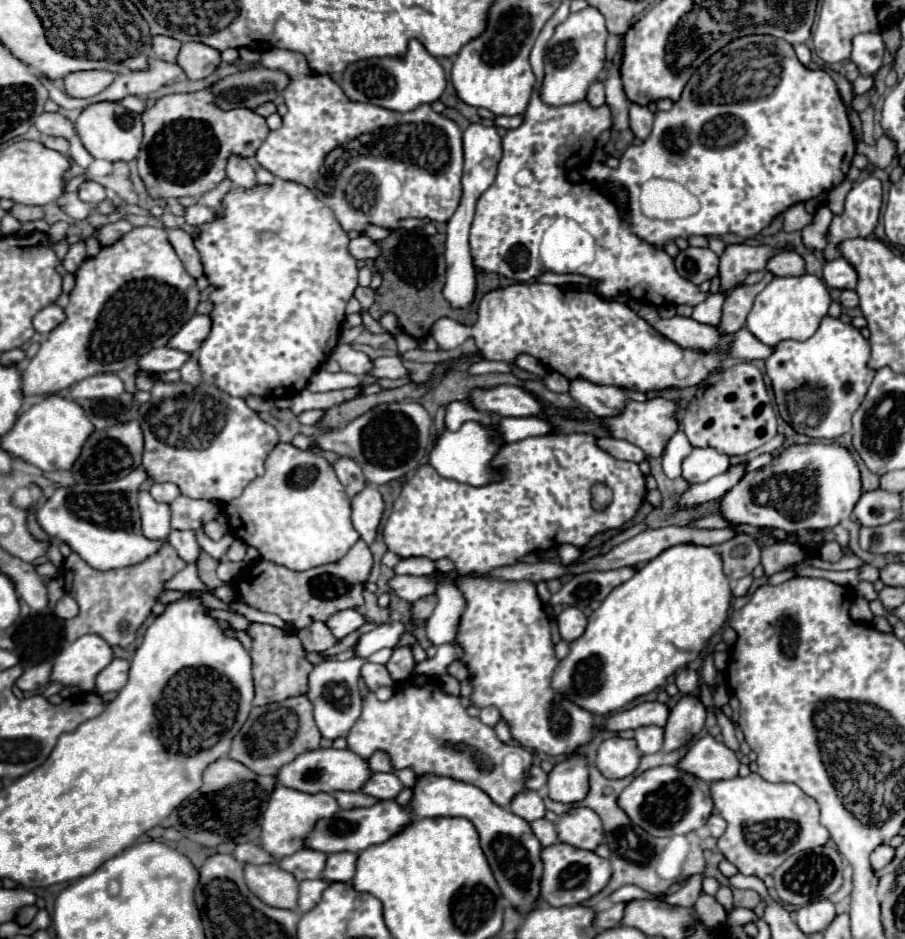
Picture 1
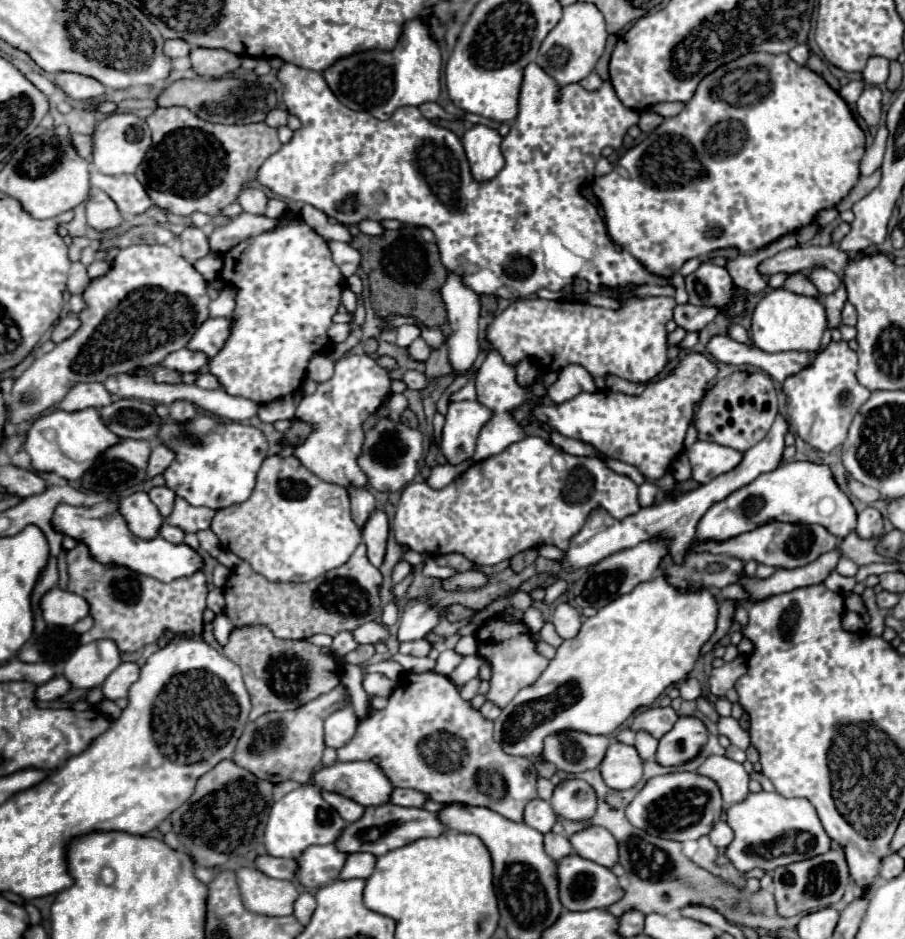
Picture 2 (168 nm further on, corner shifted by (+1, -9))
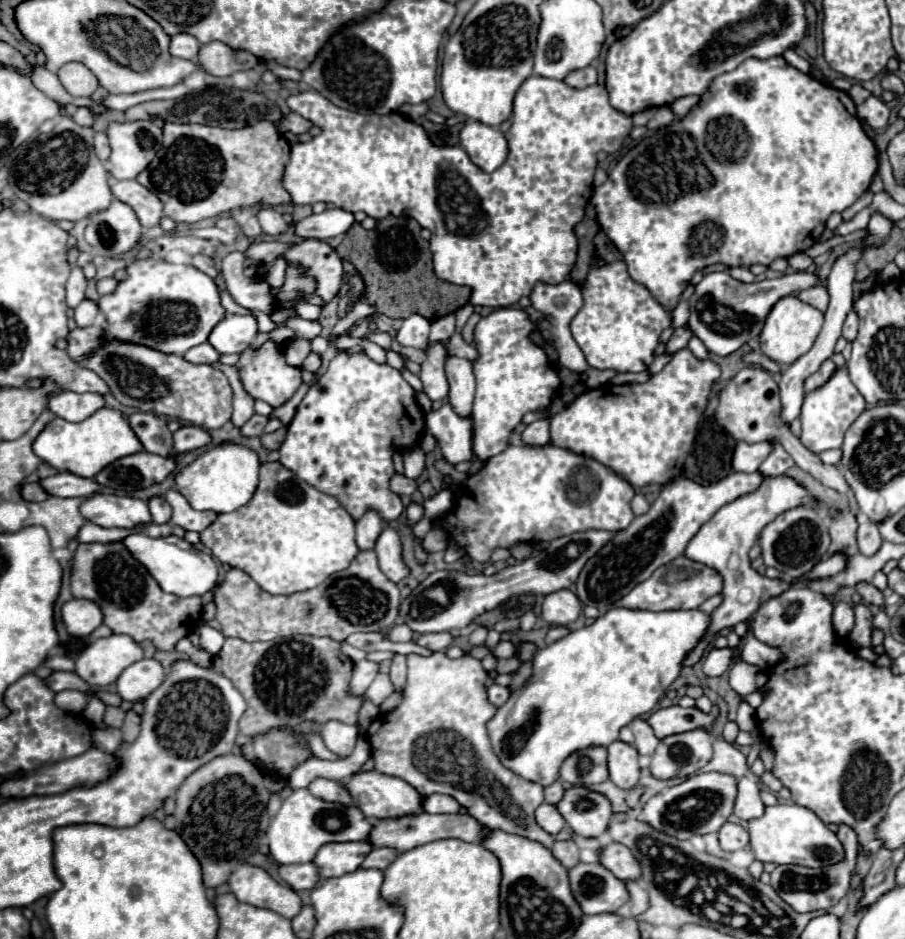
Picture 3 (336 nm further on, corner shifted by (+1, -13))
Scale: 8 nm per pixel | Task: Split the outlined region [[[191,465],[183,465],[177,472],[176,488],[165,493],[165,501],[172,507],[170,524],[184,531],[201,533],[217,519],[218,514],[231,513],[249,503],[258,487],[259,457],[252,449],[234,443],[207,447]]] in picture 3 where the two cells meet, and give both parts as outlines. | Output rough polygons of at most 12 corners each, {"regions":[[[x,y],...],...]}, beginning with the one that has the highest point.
{"regions":[[[207,447],[177,472],[197,510],[231,513],[258,487],[259,457]],[[176,488],[164,498],[172,507],[170,524],[201,533],[217,519],[197,510]]]}

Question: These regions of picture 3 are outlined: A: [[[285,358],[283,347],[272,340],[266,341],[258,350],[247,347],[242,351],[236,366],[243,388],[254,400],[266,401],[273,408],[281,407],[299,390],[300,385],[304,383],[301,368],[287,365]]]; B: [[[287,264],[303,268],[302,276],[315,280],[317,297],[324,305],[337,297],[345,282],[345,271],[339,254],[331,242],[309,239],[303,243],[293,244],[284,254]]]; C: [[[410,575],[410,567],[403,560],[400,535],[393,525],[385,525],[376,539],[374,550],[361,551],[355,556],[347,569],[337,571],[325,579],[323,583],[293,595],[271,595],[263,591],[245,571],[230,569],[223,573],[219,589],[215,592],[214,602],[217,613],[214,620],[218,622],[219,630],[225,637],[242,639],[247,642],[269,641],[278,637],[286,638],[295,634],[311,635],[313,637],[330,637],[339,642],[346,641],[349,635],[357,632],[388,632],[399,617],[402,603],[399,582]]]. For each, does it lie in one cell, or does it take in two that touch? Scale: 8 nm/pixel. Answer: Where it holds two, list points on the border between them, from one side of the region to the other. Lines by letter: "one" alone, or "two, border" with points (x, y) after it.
A: one
B: one
C: two, border (374, 549), (379, 569), (397, 584)

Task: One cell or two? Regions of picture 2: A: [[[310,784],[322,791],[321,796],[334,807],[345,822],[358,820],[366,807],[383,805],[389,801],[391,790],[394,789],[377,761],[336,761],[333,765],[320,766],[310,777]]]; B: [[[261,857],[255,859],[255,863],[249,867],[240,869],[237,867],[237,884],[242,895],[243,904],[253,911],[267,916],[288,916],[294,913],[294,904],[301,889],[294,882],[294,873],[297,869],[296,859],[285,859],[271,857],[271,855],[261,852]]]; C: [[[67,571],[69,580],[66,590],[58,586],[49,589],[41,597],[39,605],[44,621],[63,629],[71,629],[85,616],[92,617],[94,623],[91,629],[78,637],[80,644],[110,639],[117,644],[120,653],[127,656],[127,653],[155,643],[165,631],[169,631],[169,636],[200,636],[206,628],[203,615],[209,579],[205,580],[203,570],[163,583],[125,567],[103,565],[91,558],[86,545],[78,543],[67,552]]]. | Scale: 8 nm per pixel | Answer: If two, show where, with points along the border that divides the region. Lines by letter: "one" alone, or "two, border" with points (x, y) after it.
A: two, border (322, 792), (327, 790), (342, 794), (365, 807)
B: two, border (252, 864), (268, 876), (293, 881)
C: two, border (66, 590), (79, 594), (86, 601), (88, 615)

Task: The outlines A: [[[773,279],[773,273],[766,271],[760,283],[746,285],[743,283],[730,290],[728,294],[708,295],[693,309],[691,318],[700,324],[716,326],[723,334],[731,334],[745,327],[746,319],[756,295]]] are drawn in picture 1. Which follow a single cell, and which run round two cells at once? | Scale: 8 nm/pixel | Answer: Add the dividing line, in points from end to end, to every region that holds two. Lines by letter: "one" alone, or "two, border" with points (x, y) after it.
A: two, border (725, 295), (722, 304), (721, 320), (717, 327)

